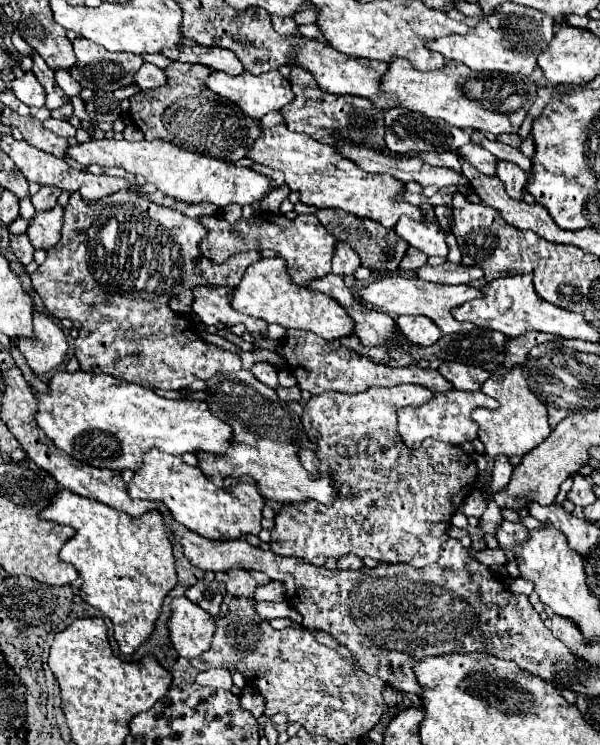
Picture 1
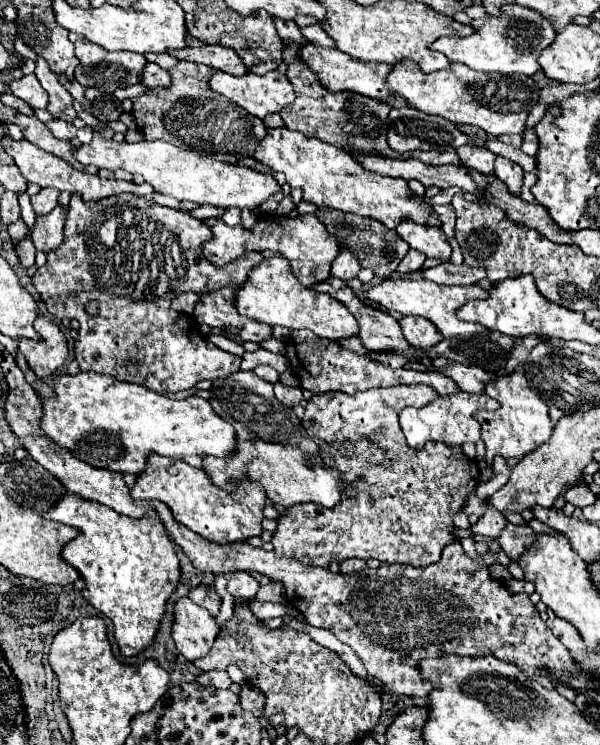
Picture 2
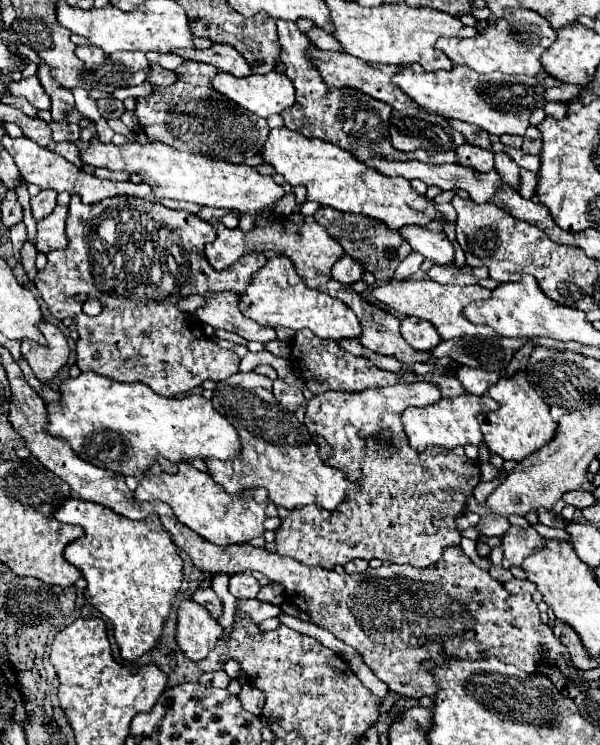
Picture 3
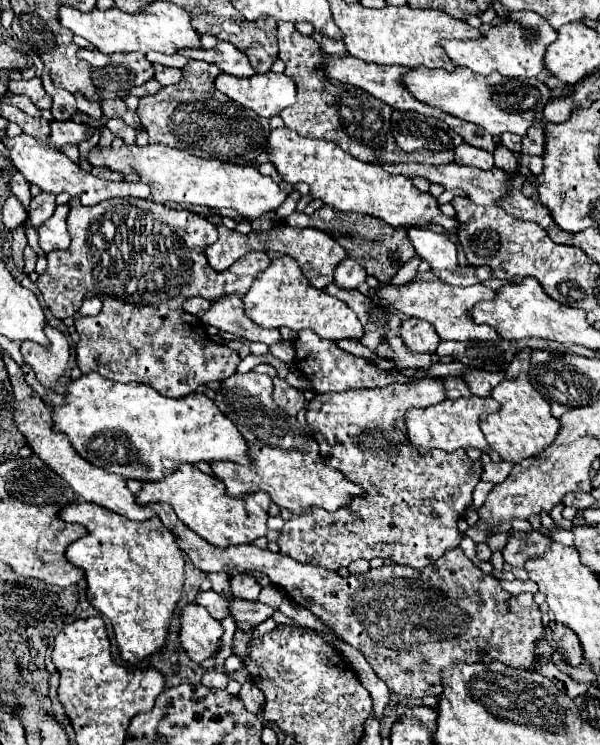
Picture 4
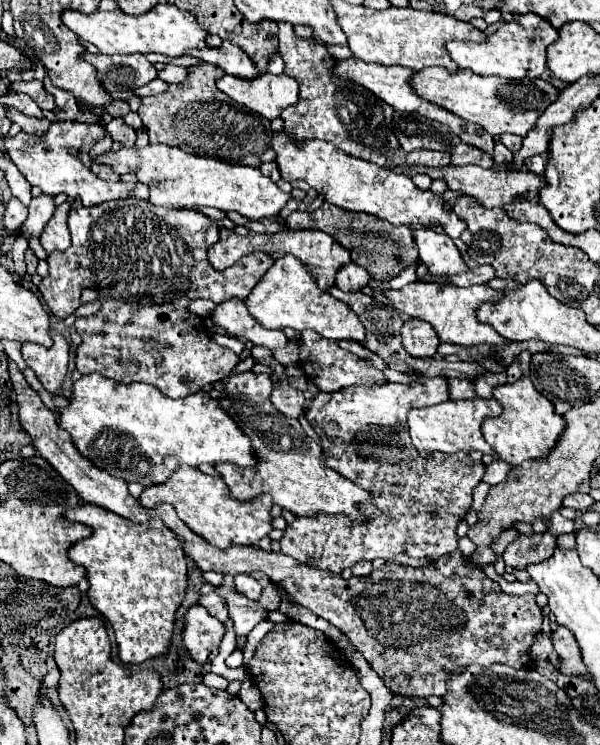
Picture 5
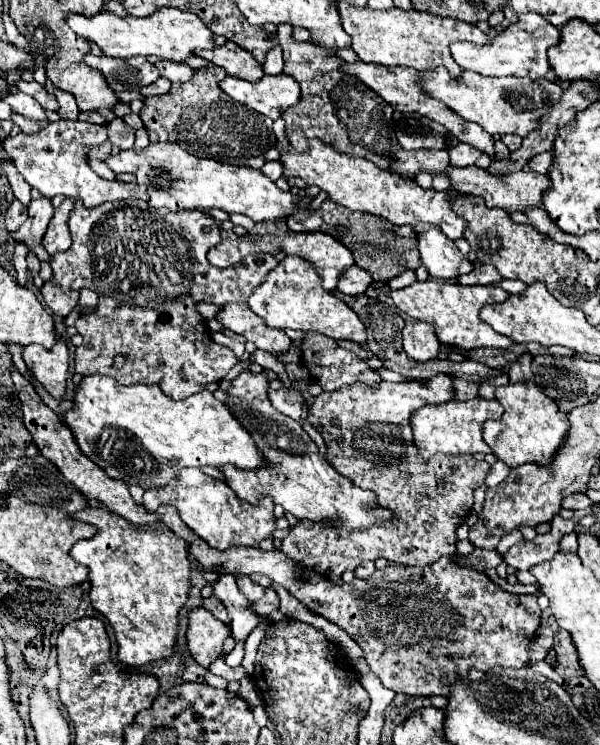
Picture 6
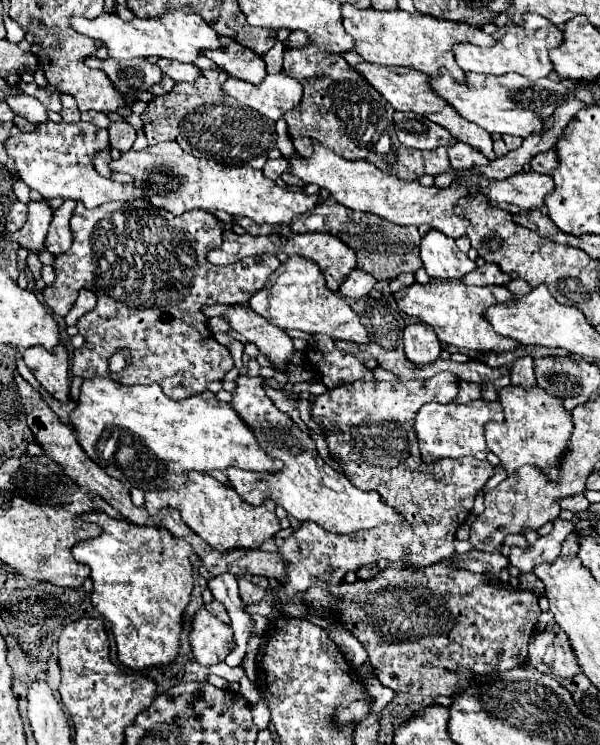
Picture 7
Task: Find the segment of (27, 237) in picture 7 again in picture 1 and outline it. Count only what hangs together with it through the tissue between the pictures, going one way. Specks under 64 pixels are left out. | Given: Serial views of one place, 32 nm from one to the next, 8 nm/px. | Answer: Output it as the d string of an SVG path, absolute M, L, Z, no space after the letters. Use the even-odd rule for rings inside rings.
M42 186L38 194L30 196L32 198L32 204L36 208L36 212L46 212L48 208L54 208L56 206L56 200L60 196L60 188L54 188L54 186Z

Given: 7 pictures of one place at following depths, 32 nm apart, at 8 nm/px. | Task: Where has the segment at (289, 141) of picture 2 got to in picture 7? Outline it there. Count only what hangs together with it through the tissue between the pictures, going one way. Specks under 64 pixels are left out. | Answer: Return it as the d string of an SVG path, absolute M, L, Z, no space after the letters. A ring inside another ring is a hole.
M322 144L314 146L314 154L310 158L294 156L290 158L290 172L298 178L304 180L304 184L316 184L320 188L326 188L332 198L346 208L352 210L362 210L362 212L372 212L392 224L400 226L422 226L442 230L446 236L460 238L470 222L466 218L460 218L454 214L454 206L458 198L468 196L470 180L460 180L456 184L450 184L448 188L436 188L436 186L422 186L420 182L410 182L410 180L400 180L388 172L378 170L374 164L368 164L364 160L344 160L330 148L324 148Z

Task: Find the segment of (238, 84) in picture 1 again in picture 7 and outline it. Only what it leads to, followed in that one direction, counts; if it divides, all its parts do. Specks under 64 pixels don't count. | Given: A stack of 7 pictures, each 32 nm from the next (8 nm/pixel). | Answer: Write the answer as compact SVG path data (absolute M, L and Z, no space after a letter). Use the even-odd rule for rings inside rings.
M282 72L266 76L262 84L250 84L230 76L224 82L222 90L228 96L236 98L240 104L254 108L272 120L282 118L286 112L290 112L290 108L296 108L302 100L302 88L298 80Z

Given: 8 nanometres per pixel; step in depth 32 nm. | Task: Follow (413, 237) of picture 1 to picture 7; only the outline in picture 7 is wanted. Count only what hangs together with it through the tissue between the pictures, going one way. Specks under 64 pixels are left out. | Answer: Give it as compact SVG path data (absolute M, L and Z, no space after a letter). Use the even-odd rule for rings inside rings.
M430 230L422 238L420 258L428 276L436 280L460 280L476 268L476 262L458 250L454 238L444 236L440 230Z

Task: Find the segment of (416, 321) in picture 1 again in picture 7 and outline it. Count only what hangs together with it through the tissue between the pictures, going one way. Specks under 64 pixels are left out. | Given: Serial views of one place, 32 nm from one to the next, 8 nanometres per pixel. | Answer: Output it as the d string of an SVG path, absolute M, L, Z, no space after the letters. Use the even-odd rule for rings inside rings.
M410 324L404 328L404 354L416 366L428 366L440 358L440 340L426 324Z

